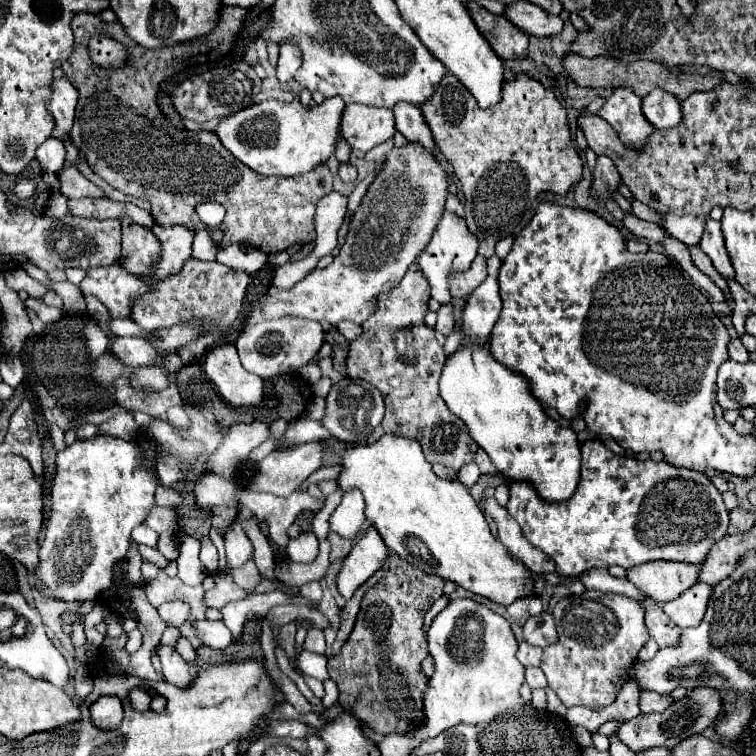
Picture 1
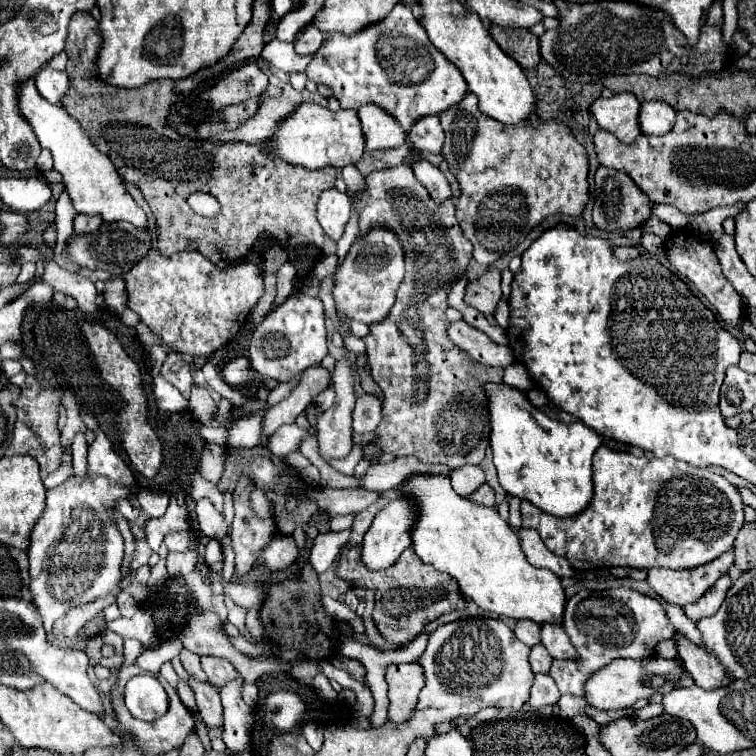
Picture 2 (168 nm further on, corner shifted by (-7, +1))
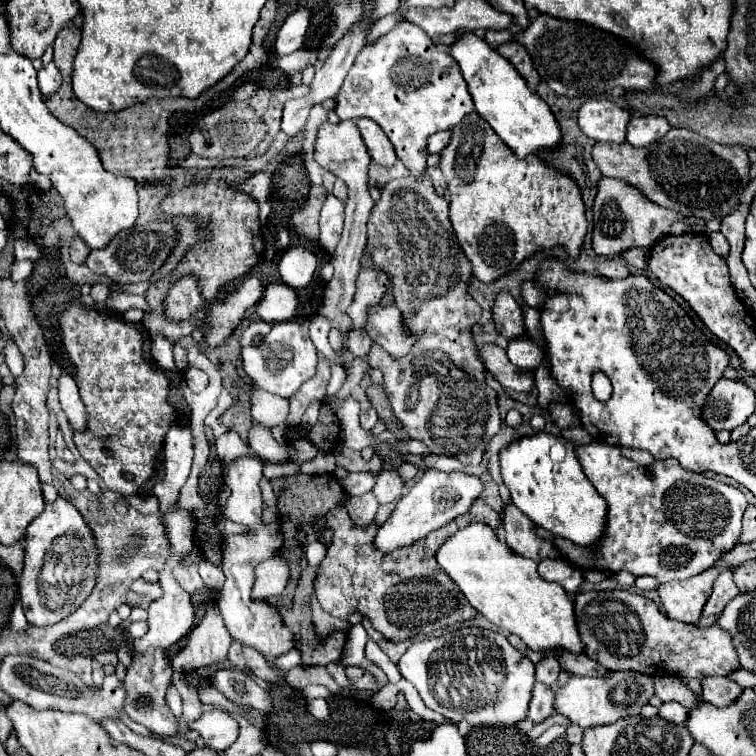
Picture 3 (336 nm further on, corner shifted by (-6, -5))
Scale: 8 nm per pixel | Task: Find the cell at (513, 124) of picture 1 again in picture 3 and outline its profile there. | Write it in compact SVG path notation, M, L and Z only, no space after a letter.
M476 112L468 114L458 126L452 128L452 140L442 150L440 168L448 182L450 192L450 222L456 238L472 264L472 276L484 284L514 272L526 258L540 250L564 246L570 258L578 258L588 222L584 216L584 202L578 184L566 174L548 168L538 156L518 160L514 152L496 136L496 132Z

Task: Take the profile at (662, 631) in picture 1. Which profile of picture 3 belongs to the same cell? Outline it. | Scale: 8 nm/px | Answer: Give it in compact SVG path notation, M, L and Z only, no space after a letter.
M722 676L702 678L702 698L718 708L734 704L734 700L738 700L742 690L744 688L732 682L730 678L722 678Z

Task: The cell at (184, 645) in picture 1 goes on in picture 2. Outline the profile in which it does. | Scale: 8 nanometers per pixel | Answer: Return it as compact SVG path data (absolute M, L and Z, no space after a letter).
M203 656L201 658L201 668L207 674L207 680L221 688L225 686L231 678L237 676L237 670L231 666L231 662L227 662L225 658L215 658L215 656Z

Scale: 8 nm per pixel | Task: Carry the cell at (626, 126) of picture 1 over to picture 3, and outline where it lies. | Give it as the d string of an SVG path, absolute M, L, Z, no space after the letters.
M590 100L578 110L580 130L596 142L622 144L630 114L610 100Z

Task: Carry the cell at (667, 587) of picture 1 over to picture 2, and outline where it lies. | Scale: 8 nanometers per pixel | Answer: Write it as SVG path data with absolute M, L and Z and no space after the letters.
M727 550L709 564L691 568L691 570L667 570L655 568L647 572L647 584L663 600L685 606L699 600L705 590L709 590L719 576L723 576L733 564L733 550Z

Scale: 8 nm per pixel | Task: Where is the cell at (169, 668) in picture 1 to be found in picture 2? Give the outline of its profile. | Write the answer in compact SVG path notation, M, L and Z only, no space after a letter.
M189 674L187 684L195 692L197 710L199 710L199 716L203 718L203 722L207 722L207 726L211 726L211 728L223 726L223 708L221 708L219 692L213 686L209 686L207 682L195 680L193 674Z

